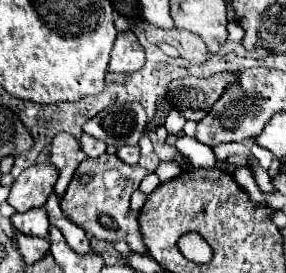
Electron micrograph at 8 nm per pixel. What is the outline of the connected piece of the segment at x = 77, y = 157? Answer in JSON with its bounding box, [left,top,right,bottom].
[50,133,86,197]

